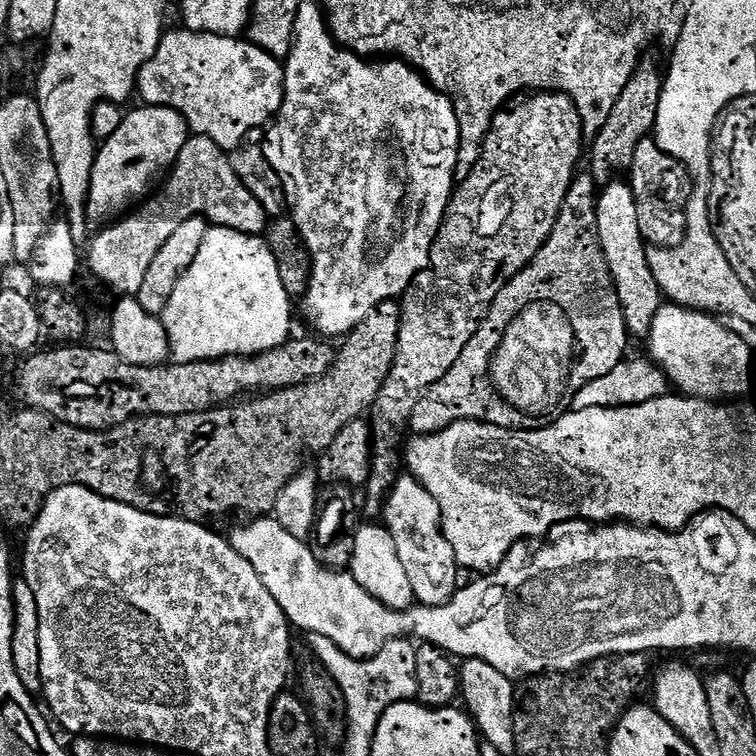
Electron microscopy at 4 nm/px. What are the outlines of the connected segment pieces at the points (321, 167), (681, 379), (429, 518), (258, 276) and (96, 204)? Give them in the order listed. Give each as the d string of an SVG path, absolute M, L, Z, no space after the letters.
M301 3L296 9L296 27L292 49L288 51L284 65L284 101L267 129L268 137L262 143L264 156L278 174L284 188L284 198L290 209L290 219L296 224L296 231L308 250L311 260L310 281L314 290L306 290L306 300L316 304L320 300L320 321L316 328L324 336L343 338L373 314L372 311L383 300L403 297L419 272L429 267L432 259L432 243L440 232L440 225L448 215L448 203L452 201L454 185L457 183L456 164L460 161L460 120L451 96L432 87L427 79L411 64L399 58L384 58L379 62L358 56L336 43L332 29L328 27L326 12L319 3Z
M665 303L654 318L646 343L651 359L659 364L671 387L698 400L723 401L724 396L744 396L752 388L754 350L738 334L703 310Z
M401 475L384 503L382 524L398 546L398 558L402 558L402 567L410 577L416 600L425 608L448 603L457 591L455 574L458 565L454 550L444 537L444 523L440 521L440 506L434 494L423 488L415 476Z
M209 227L206 238L202 242L202 250L198 250L198 258L194 258L194 262L186 270L178 286L174 286L174 294L162 317L164 328L168 331L168 341L172 343L171 359L181 364L189 364L195 360L221 360L223 356L259 356L261 352L269 352L272 348L281 347L290 336L288 331L292 328L292 304L294 304L293 297L289 296L282 286L282 278L278 274L278 262L272 251L268 249L267 239L248 236L244 232L229 228Z
M159 106L139 107L125 115L122 126L118 126L118 130L114 130L111 138L99 145L96 154L96 161L92 167L92 181L88 191L86 216L89 221L97 220L100 226L121 219L153 195L157 185L171 172L172 165L176 163L178 154L182 150L182 146L186 146L190 135L188 124L184 121L184 115L181 112L176 112L173 108Z

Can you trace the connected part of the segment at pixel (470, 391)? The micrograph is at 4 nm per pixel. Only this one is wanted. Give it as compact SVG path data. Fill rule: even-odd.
M518 273L514 279L504 285L504 289L492 303L492 309L484 317L488 326L476 331L474 338L470 338L470 342L466 342L466 350L462 350L462 358L458 358L458 362L454 362L454 366L446 374L446 378L442 378L434 386L430 386L430 390L418 402L410 425L413 433L441 432L451 424L457 424L460 420L481 420L484 424L491 424L494 421L496 427L509 428L512 432L530 432L537 427L537 422L524 420L512 408L502 406L500 400L496 396L492 396L490 386L484 384L484 378L494 368L494 366L486 364L486 356L492 350L492 344L496 344L496 340L498 340L498 332L500 332L498 328L512 316L514 306L522 306L536 298L544 298L544 278L542 276L523 276Z

